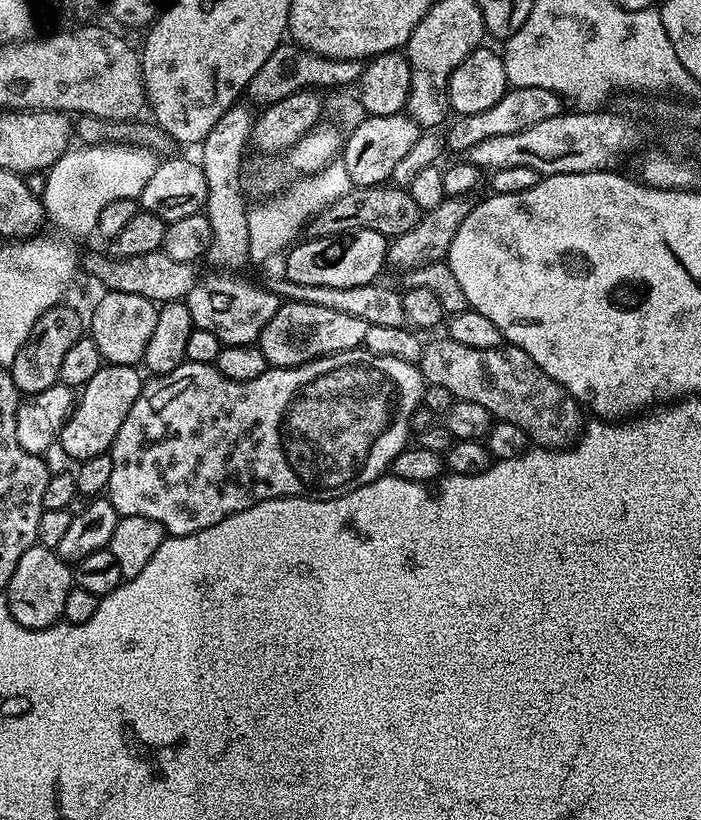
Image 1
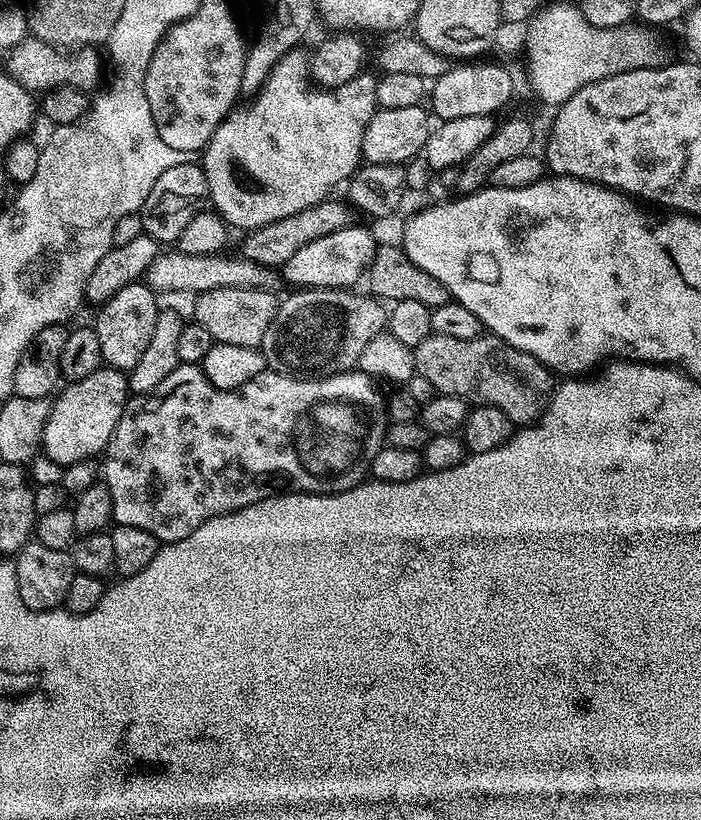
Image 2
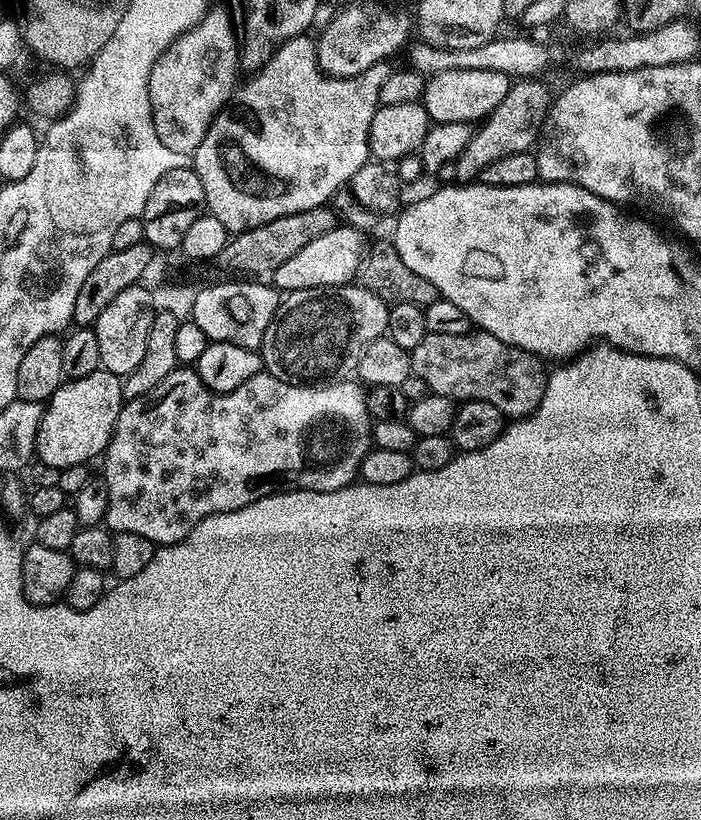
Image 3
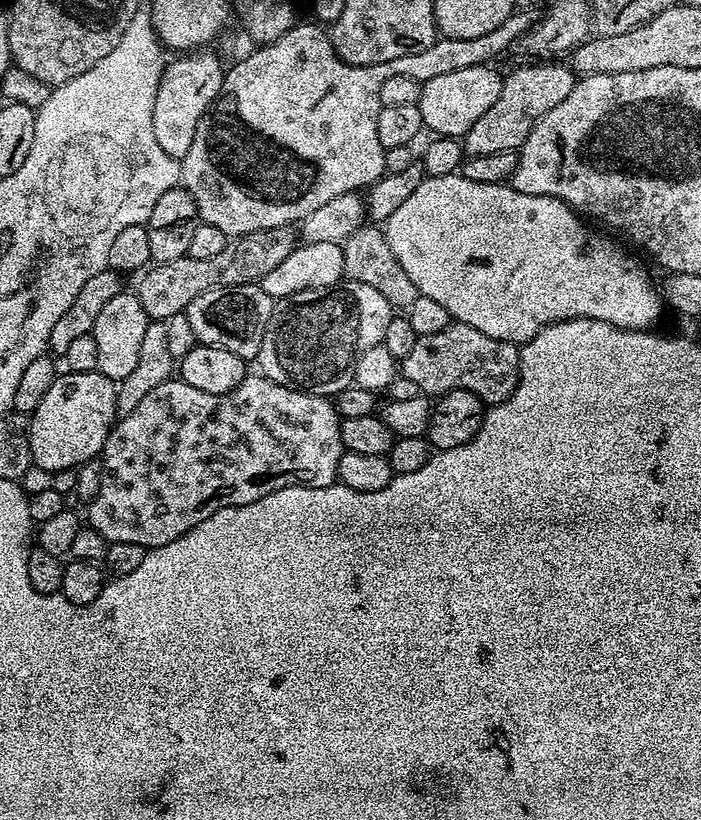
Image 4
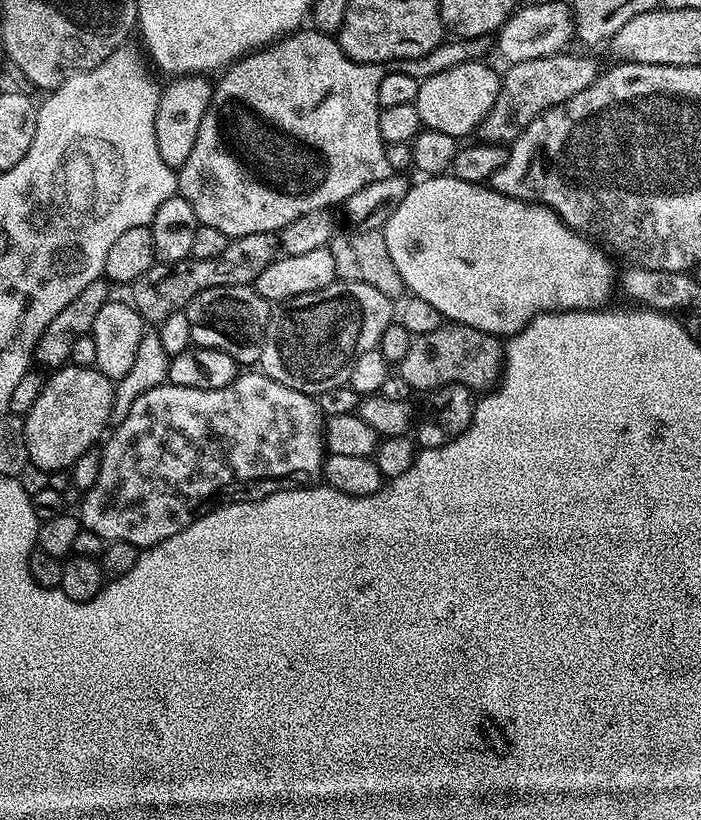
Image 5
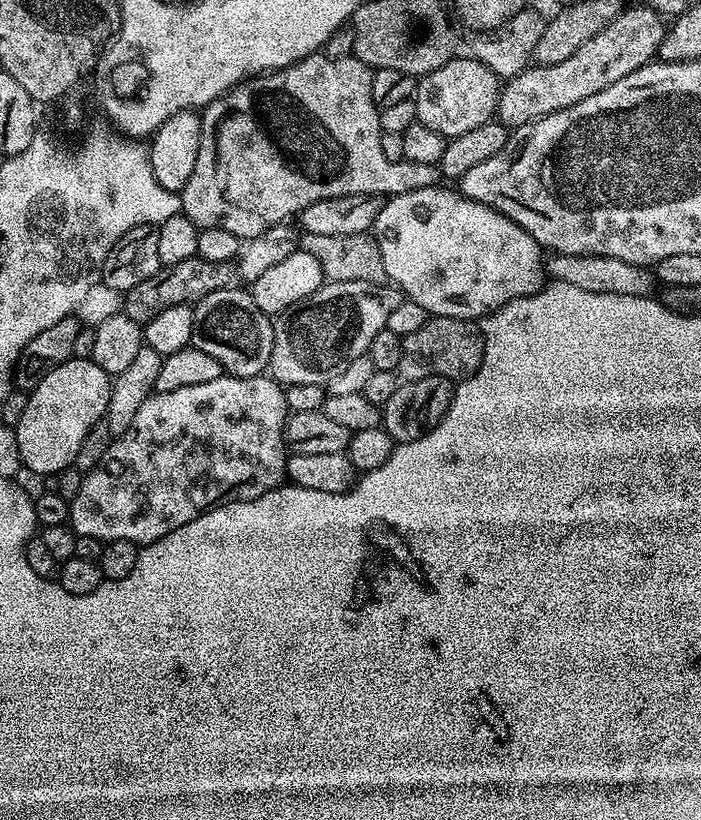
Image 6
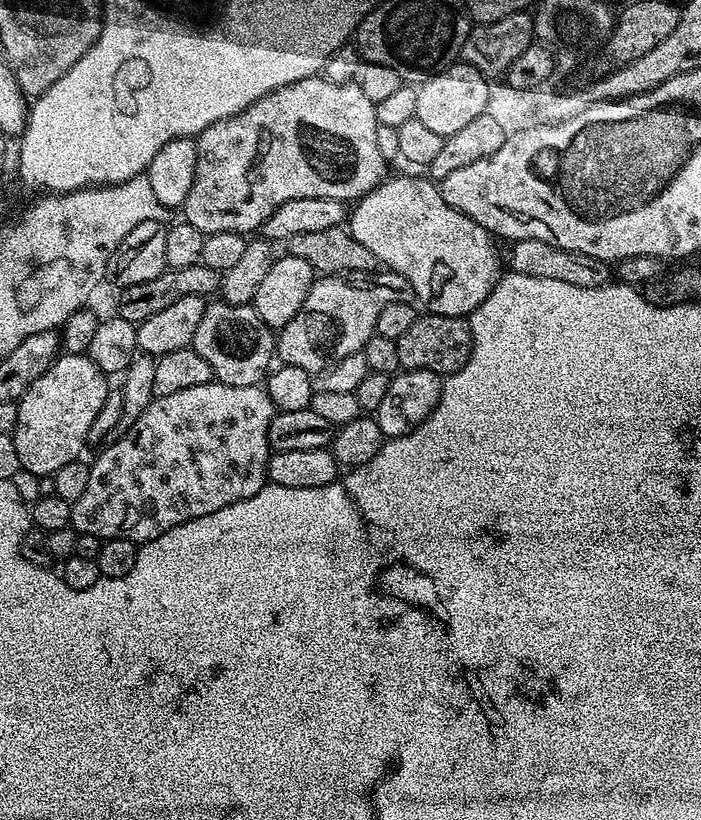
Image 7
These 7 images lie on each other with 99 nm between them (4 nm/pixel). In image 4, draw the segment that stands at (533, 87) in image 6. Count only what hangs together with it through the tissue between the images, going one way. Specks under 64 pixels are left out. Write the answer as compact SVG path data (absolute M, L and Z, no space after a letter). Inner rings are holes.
M567 63L564 64L524 64L512 73L507 73L502 82L502 91L498 93L498 102L470 126L462 138L463 151L468 156L494 154L497 150L516 152L526 138L535 130L536 123L546 115L570 90L574 90L577 73Z

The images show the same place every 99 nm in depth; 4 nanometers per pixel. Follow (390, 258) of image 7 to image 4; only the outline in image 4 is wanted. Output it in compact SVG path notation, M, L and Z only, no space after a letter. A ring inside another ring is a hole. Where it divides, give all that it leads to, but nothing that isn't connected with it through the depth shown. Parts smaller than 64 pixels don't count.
M459 174L428 176L422 180L420 188L387 218L386 235L390 250L394 250L394 258L402 262L402 270L410 274L421 296L434 298L434 302L442 302L453 321L468 324L474 330L482 330L482 334L490 334L490 338L509 340L512 344L522 346L527 340L533 340L549 324L557 324L563 320L601 320L635 332L651 329L655 325L652 323L664 312L664 304L660 301L661 289L652 285L647 270L622 245L615 244L610 237L595 232L588 224L583 224L575 211L579 212L573 205L559 200L557 196L524 194L507 183L486 186L482 182L470 182Z

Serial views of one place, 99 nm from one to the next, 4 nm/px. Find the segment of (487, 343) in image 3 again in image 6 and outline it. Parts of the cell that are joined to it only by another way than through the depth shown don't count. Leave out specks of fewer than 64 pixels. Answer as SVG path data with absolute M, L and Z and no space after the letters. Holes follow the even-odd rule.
M429 315L427 322L414 330L414 334L402 337L402 362L398 376L404 382L431 376L459 382L466 376L473 376L480 369L483 357L484 333L479 323L453 316Z

